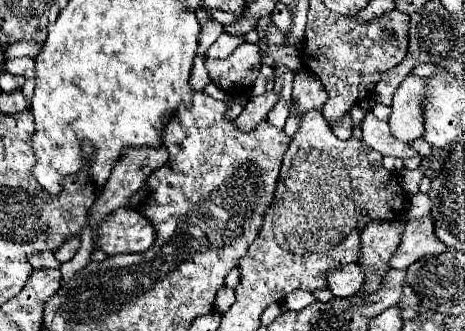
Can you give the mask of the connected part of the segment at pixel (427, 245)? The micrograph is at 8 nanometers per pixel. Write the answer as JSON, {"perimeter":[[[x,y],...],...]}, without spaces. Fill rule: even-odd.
{"perimeter":[[[424,216],[420,220],[408,220],[402,232],[402,242],[394,256],[390,258],[388,266],[404,270],[418,258],[428,254],[440,254],[444,250],[446,246],[436,238],[434,222],[430,216]]]}

